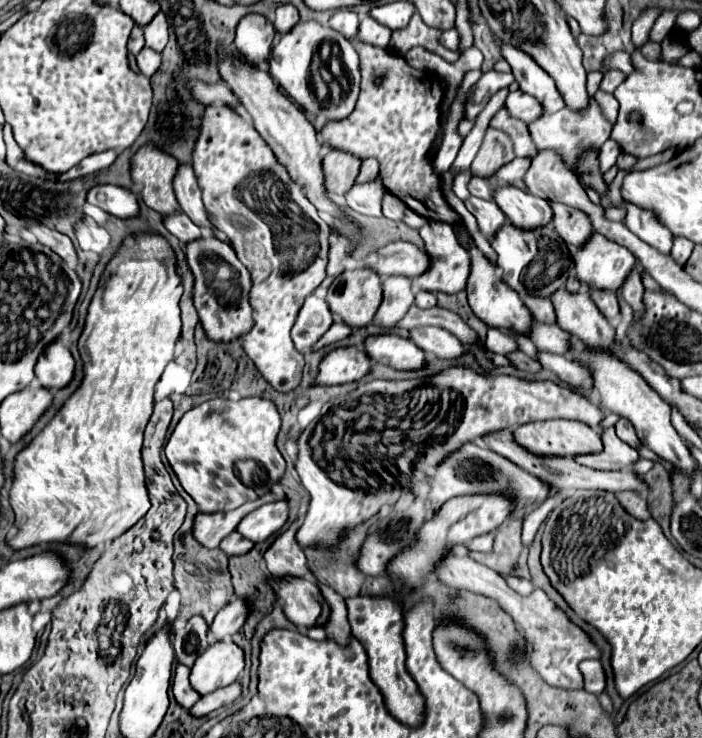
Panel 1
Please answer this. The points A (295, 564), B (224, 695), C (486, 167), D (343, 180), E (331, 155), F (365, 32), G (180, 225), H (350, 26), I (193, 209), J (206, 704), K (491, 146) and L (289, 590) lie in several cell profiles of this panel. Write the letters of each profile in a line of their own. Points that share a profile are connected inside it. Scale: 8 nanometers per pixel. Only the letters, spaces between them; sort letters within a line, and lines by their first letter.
A
B J
C K
D E
F
G
H
I
L

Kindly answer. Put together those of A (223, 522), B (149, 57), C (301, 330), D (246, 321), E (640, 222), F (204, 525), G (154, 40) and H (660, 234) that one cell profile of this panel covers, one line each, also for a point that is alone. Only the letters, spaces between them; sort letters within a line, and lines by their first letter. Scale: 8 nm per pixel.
A F
B
C
D
E H
G

